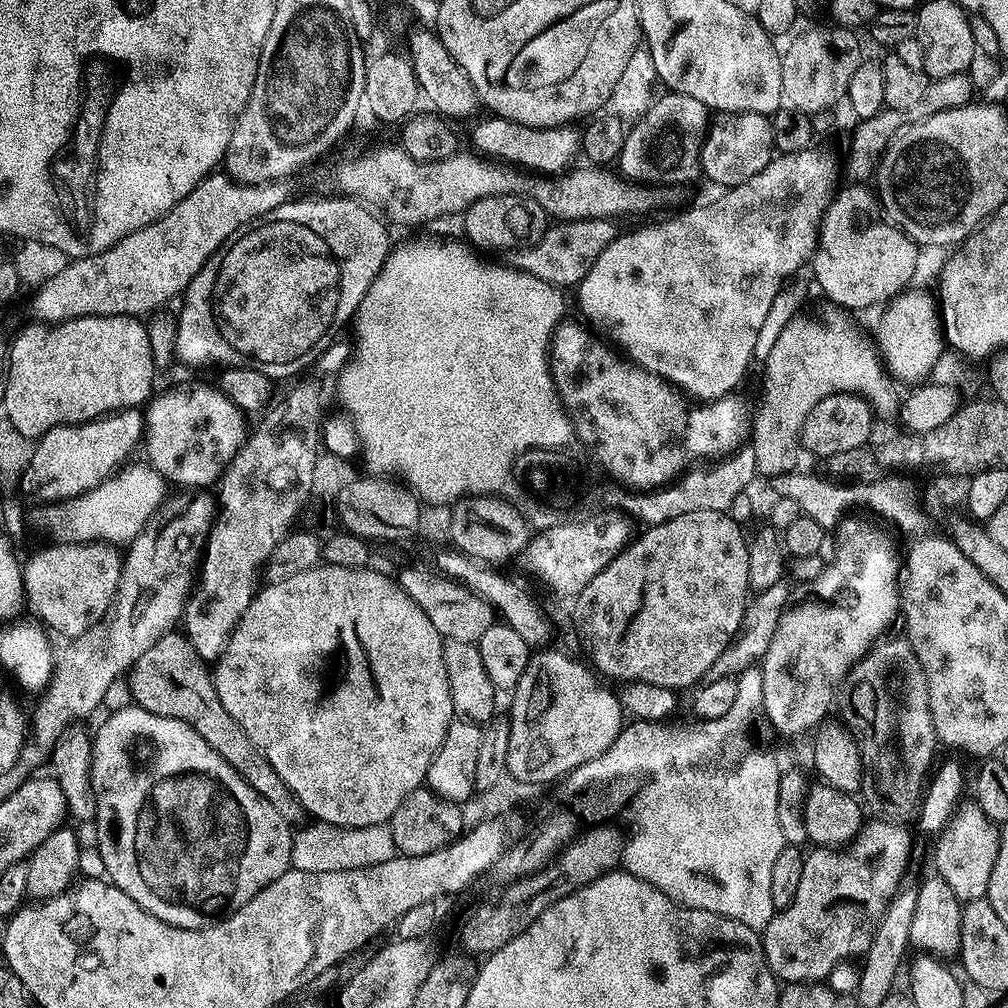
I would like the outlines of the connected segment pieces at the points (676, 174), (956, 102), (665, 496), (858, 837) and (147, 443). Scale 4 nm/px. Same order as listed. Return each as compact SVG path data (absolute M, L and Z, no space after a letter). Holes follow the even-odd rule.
M665 91L653 100L643 119L627 129L618 161L619 171L627 179L648 186L686 184L701 175L700 151L709 127L710 110L698 98Z
M968 72L949 74L947 78L938 78L929 83L926 94L922 94L922 102L917 102L910 106L910 110L896 112L892 108L884 108L874 118L862 120L857 123L852 136L852 153L846 160L846 176L852 182L864 182L873 175L874 163L872 156L879 157L884 149L896 139L897 135L907 129L913 128L915 124L920 124L926 118L930 118L939 112L946 110L958 110L962 106L973 103L974 87Z
M744 446L725 462L717 463L710 472L696 472L685 475L680 483L675 486L665 487L651 493L648 500L649 525L662 524L670 518L678 518L678 514L690 514L694 510L714 510L727 512L733 498L739 492L749 487L752 476L757 475L755 458L751 447ZM693 475L693 476L692 476ZM677 487L677 488L676 488Z
M872 820L863 825L847 846L816 846L804 857L802 883L794 902L779 909L772 921L762 930L764 956L777 981L799 982L827 981L830 970L847 958L854 958L866 948L866 934L875 932L888 904L901 891L900 883L908 872L908 859L912 856L912 836L892 820Z
M184 384L181 388L168 388L165 392L159 392L147 401L142 412L142 448L148 451L147 463L158 470L165 481L174 480L191 490L204 490L215 485L232 461L240 455L249 439L248 424L244 421L247 420L246 414L223 387L215 388L212 384Z

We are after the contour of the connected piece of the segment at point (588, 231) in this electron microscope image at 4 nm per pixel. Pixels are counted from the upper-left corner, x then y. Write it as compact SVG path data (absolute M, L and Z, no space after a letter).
M570 220L553 223L544 231L544 237L538 243L523 249L515 257L515 267L557 289L568 290L571 284L572 287L579 285L580 281L586 278L588 269L592 267L598 254L602 254L602 250L606 250L606 246L616 240L616 226L609 220Z

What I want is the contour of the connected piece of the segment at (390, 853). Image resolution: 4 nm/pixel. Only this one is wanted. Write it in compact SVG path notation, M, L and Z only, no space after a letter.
M323 822L303 827L292 838L292 868L300 874L334 874L338 870L376 868L378 862L397 859L394 834L388 824L378 826L334 826Z

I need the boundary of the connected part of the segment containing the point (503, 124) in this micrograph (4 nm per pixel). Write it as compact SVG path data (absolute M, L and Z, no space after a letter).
M488 119L492 120L486 121L481 128L473 132L473 145L471 144L477 153L485 157L497 158L499 161L509 162L511 165L540 174L560 174L573 167L572 159L580 152L580 132L575 127L531 128L514 124L510 120Z

